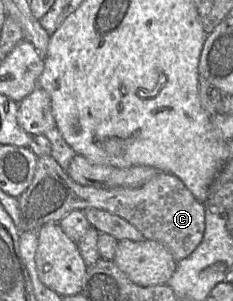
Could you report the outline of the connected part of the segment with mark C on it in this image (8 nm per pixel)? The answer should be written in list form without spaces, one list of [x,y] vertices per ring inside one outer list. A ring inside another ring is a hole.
[[[51,156],[38,157],[33,180],[18,197],[20,231],[37,232],[43,225],[59,222],[73,210],[96,208],[118,215],[136,227],[145,239],[164,245],[178,262],[200,244],[205,231],[205,204],[198,201],[177,176],[160,172],[138,187],[97,188],[74,182]]]

